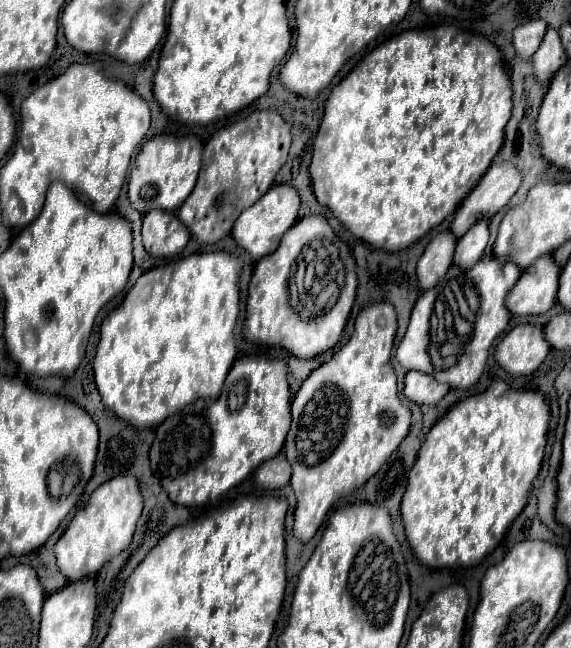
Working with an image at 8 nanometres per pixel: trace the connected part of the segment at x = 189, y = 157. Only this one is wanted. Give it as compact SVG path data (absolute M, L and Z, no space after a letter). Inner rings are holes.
M159 134L151 140L147 140L141 148L141 152L135 156L135 164L129 176L129 202L135 210L145 214L147 210L161 208L175 212L185 202L185 198L191 194L197 174L201 170L201 152L203 144L197 136L171 136L171 134Z

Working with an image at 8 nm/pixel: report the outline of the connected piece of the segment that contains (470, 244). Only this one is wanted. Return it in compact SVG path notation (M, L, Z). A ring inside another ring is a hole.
M481 220L481 222L475 222L475 226L471 226L457 242L457 250L455 250L455 258L453 262L457 266L473 266L481 256L483 256L483 250L489 242L489 222L487 220Z

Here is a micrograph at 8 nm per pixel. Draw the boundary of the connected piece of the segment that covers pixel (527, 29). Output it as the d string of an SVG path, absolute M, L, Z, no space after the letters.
M541 18L517 26L517 28L513 30L515 54L517 54L519 58L525 58L525 60L531 58L531 56L537 52L537 48L541 46L543 36L545 36L545 30L547 30L547 24L545 24L545 20L541 20Z

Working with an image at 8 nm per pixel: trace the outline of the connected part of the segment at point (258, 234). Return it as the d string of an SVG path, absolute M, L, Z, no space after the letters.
M275 184L267 194L255 202L255 206L243 210L243 214L237 218L233 226L233 238L235 242L245 248L253 260L259 260L271 252L277 250L283 234L297 222L297 212L299 212L299 192L293 184Z

